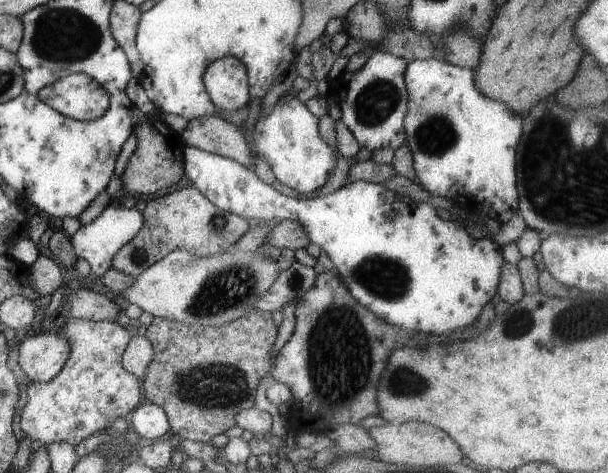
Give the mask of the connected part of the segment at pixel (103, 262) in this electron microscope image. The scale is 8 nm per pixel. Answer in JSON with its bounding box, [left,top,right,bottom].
[70,200,144,277]

